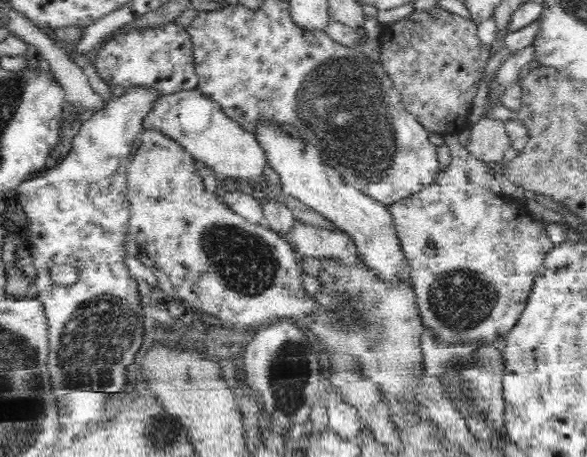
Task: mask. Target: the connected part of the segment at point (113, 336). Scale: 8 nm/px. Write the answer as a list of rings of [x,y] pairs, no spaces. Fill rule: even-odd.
[[[129,87],[121,97],[114,97],[82,123],[72,140],[69,153],[50,169],[24,181],[17,187],[17,202],[29,218],[29,246],[37,277],[32,290],[44,305],[48,321],[49,371],[57,397],[71,393],[71,389],[114,394],[124,389],[127,367],[133,364],[139,350],[145,324],[149,323],[139,302],[137,282],[125,264],[126,235],[130,233],[130,205],[126,196],[126,171],[131,161],[133,145],[143,127],[145,117],[159,100],[157,87]],[[69,263],[77,269],[79,279],[73,285],[61,287],[51,281],[51,267]]]

